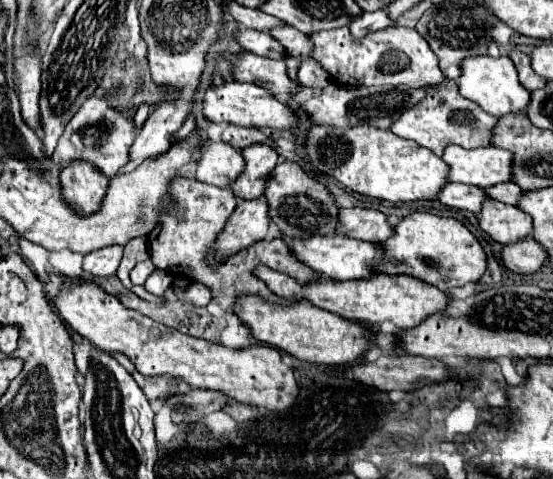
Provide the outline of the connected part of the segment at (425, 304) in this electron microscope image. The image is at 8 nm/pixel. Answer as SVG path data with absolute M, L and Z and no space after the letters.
M258 267L254 273L260 275L260 279L276 295L308 299L316 307L332 311L332 313L346 317L346 319L352 319L352 321L374 323L374 325L390 321L402 331L418 327L426 317L430 317L434 313L442 313L450 305L448 293L440 291L434 285L422 283L420 279L414 279L410 275L378 275L378 279L362 279L362 283L358 283L358 281L350 281L350 283L336 281L334 283L330 279L320 279L316 283L310 283L310 285L300 285L296 279L292 279L284 273L278 273L270 267Z

